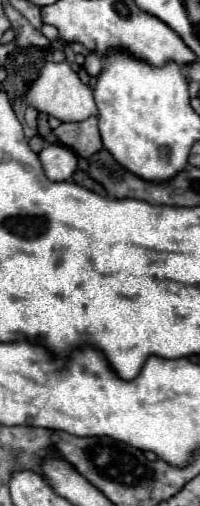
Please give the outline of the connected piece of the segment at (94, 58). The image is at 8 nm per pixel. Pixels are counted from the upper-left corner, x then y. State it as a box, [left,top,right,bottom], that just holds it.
[84,52,102,76]

